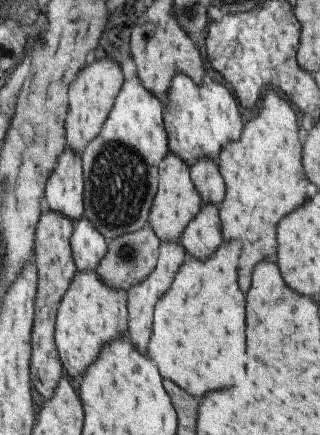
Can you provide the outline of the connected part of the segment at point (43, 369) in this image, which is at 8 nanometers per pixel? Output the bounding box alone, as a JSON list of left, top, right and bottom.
[30,211,78,400]

